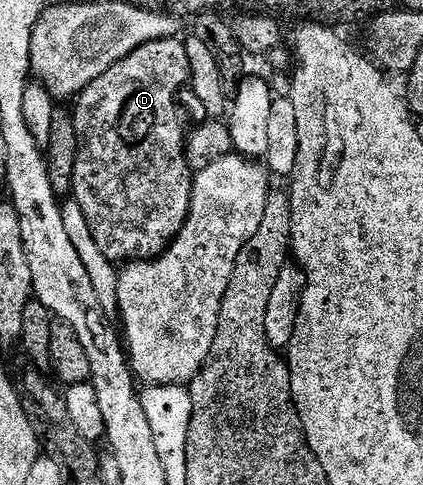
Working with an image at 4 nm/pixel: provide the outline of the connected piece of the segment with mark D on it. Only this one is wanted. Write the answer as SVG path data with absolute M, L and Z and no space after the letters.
M181 37L161 38L144 44L109 68L77 99L81 134L74 190L96 244L115 263L155 259L165 253L186 225L193 198L194 177L187 162L188 127L178 103L182 85L190 82L190 61Z

